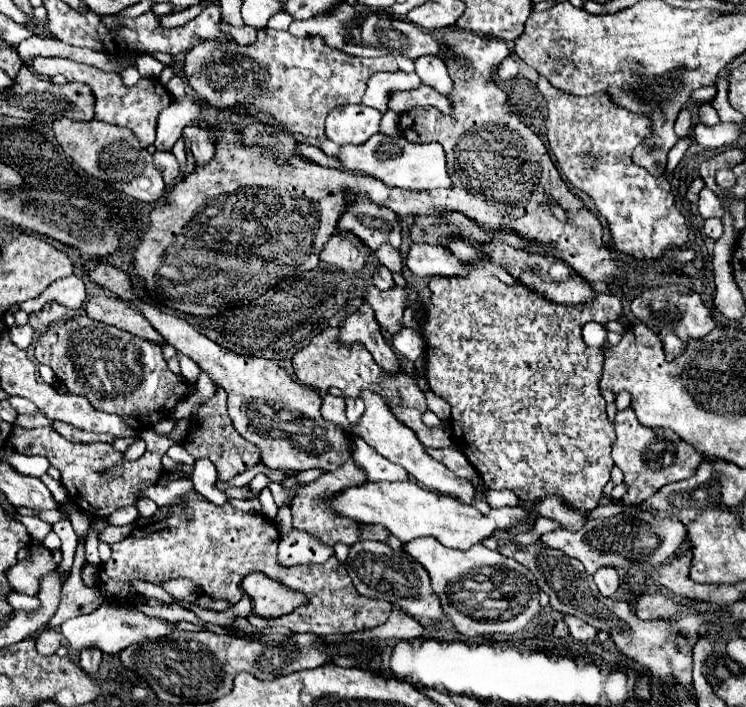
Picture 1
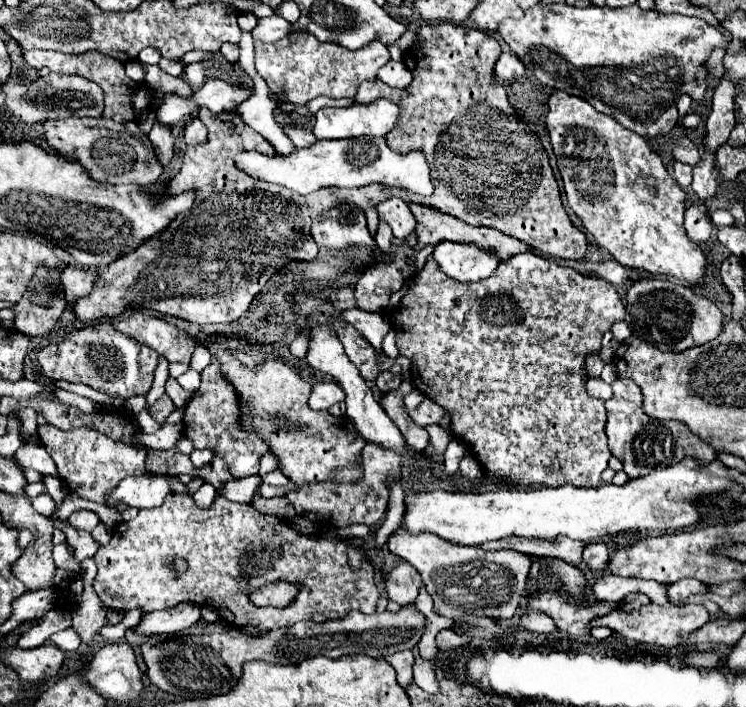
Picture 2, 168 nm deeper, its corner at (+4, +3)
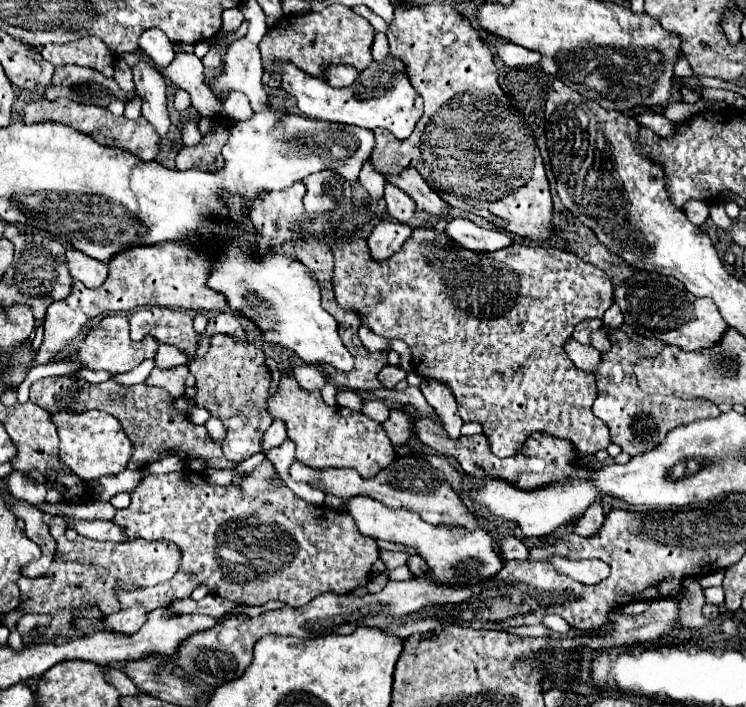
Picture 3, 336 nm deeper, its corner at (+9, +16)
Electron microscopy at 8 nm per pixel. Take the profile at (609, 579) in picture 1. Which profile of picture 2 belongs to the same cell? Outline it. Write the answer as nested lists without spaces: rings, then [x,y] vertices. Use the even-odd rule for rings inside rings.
[[[605,541],[599,543],[589,543],[583,549],[583,561],[587,563],[589,569],[593,571],[603,571],[609,561],[609,547]]]

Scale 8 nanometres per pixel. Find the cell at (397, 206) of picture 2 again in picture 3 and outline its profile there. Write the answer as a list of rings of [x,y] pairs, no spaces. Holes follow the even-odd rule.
[[[386,182],[384,186],[384,200],[388,214],[398,222],[408,222],[416,210],[416,204],[412,204],[412,200],[390,182]]]

